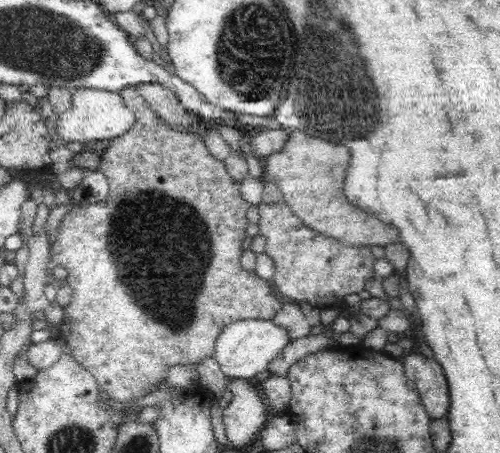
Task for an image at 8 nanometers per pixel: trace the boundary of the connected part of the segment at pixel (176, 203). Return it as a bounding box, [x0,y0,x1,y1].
[46,89,282,403]

